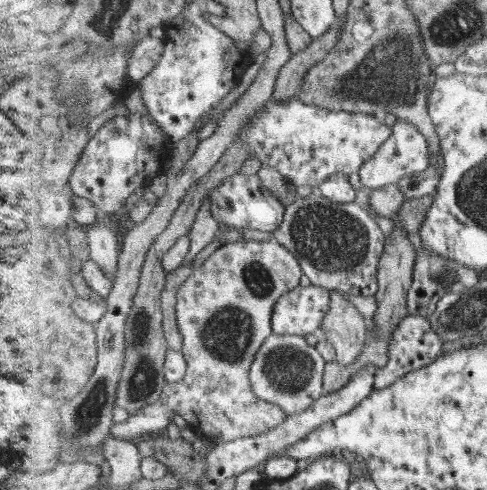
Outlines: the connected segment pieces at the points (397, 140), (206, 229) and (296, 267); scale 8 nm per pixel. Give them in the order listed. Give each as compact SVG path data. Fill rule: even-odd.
M398 118L392 129L392 136L381 146L377 155L361 167L360 181L367 190L388 188L396 185L401 179L409 175L416 175L430 167L431 154L428 140L420 129L404 118Z
M207 196L204 200L204 205L200 209L193 229L189 232L191 236L191 247L189 247L189 254L185 256L185 260L181 262L181 265L186 265L193 260L194 256L197 256L203 248L207 248L213 238L218 234L218 223L211 215L211 198Z
M276 239L221 244L202 265L192 271L176 294L176 322L183 336L182 353L188 362L185 378L174 383L167 382L159 400L130 414L125 421L114 423L110 436L128 441L144 438L151 433L161 432L178 414L196 434L212 437L217 443L222 443L263 434L289 419L290 414L278 404L263 400L253 392L249 372L253 369L257 352L274 333L272 316L277 301L301 284L303 274L297 257Z

